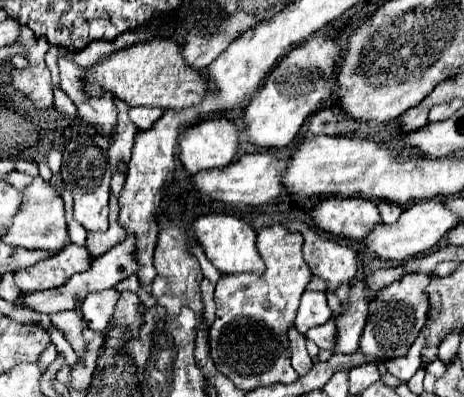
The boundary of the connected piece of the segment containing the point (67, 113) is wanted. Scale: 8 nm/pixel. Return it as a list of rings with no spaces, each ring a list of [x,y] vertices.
[[[55,90],[55,110],[57,112],[61,112],[65,118],[75,118],[77,116],[77,108],[75,108],[75,104],[65,96],[65,92],[63,90]]]

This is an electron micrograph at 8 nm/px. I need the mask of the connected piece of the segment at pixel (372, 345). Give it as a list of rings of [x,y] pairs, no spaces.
[[[409,274],[399,282],[393,282],[391,286],[383,288],[379,296],[369,306],[369,318],[367,326],[363,330],[359,350],[365,352],[365,356],[379,356],[383,360],[405,356],[419,336],[421,328],[427,322],[427,310],[429,300],[425,294],[425,288],[429,284],[427,274]]]

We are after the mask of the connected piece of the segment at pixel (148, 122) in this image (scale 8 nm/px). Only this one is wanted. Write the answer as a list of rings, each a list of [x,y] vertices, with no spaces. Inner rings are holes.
[[[129,108],[129,118],[139,130],[151,128],[163,116],[161,108]]]

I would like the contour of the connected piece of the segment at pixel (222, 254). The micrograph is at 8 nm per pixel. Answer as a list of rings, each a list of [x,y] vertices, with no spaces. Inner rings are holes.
[[[205,214],[193,222],[193,232],[205,256],[213,262],[213,266],[221,274],[241,274],[241,272],[263,274],[265,264],[255,248],[255,230],[247,222],[231,214]]]

